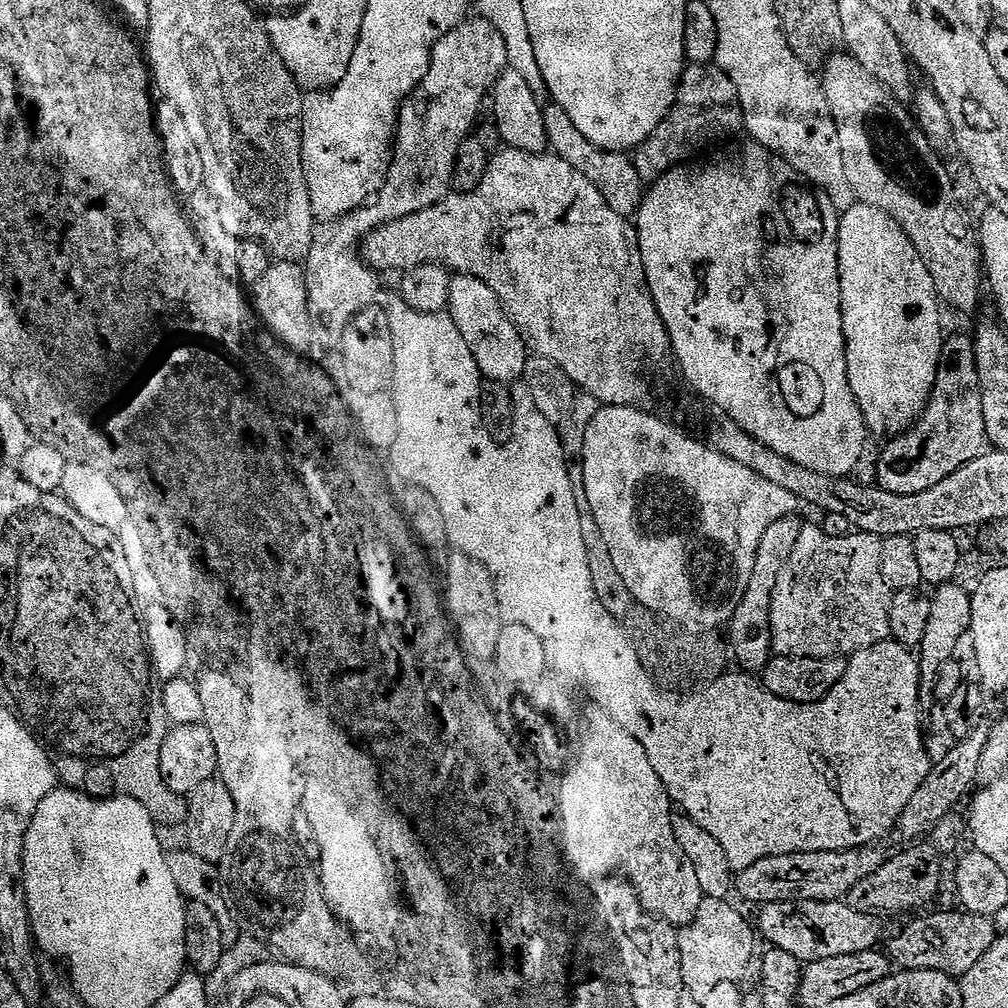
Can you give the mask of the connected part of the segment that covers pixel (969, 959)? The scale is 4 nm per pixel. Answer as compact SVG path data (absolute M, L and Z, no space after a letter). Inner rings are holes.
M936 912L908 924L886 947L891 963L897 969L938 970L948 976L963 978L990 950L998 935L984 916L967 916L964 912Z

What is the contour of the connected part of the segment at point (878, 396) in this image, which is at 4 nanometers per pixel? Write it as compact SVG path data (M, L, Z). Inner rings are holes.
M860 204L843 209L841 216L844 217L836 232L836 272L840 275L840 328L844 331L842 370L848 375L846 387L871 431L872 428L876 432L888 432L891 428L904 430L919 420L928 405L936 381L942 335L935 328L935 318L928 316L928 300L923 290L916 288L920 284L915 272L918 260L909 251L909 240L904 232L890 224L885 216Z

